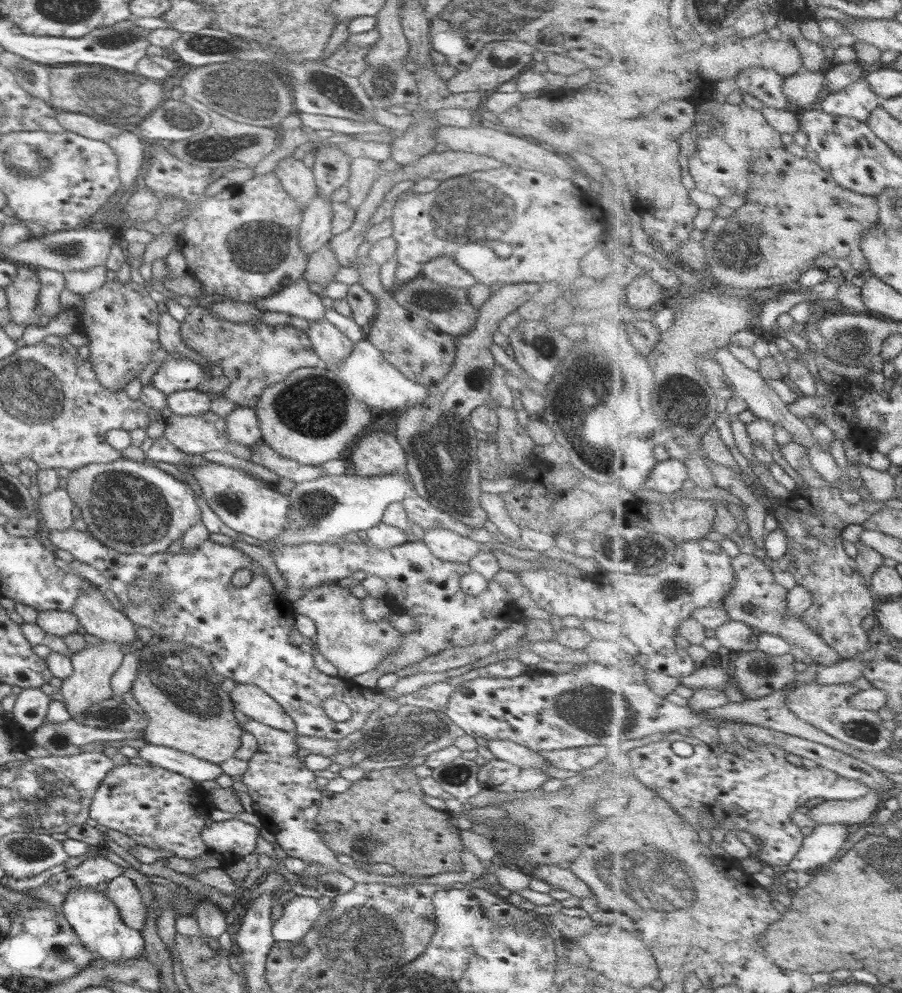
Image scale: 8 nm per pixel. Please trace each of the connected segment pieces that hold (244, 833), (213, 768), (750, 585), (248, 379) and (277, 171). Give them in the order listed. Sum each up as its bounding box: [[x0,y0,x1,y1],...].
[[200,820,257,862],[137,744,222,783],[722,553,843,666],[180,303,321,408],[271,157,316,210]]

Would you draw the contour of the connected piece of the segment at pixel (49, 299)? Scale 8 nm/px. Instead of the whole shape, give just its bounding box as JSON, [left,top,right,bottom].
[36,267,65,318]

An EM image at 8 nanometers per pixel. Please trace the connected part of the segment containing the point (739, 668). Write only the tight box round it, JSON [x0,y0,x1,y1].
[733,649,796,699]

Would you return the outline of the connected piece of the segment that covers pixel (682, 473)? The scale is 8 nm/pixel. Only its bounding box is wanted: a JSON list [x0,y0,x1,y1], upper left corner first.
[643,458,690,494]

